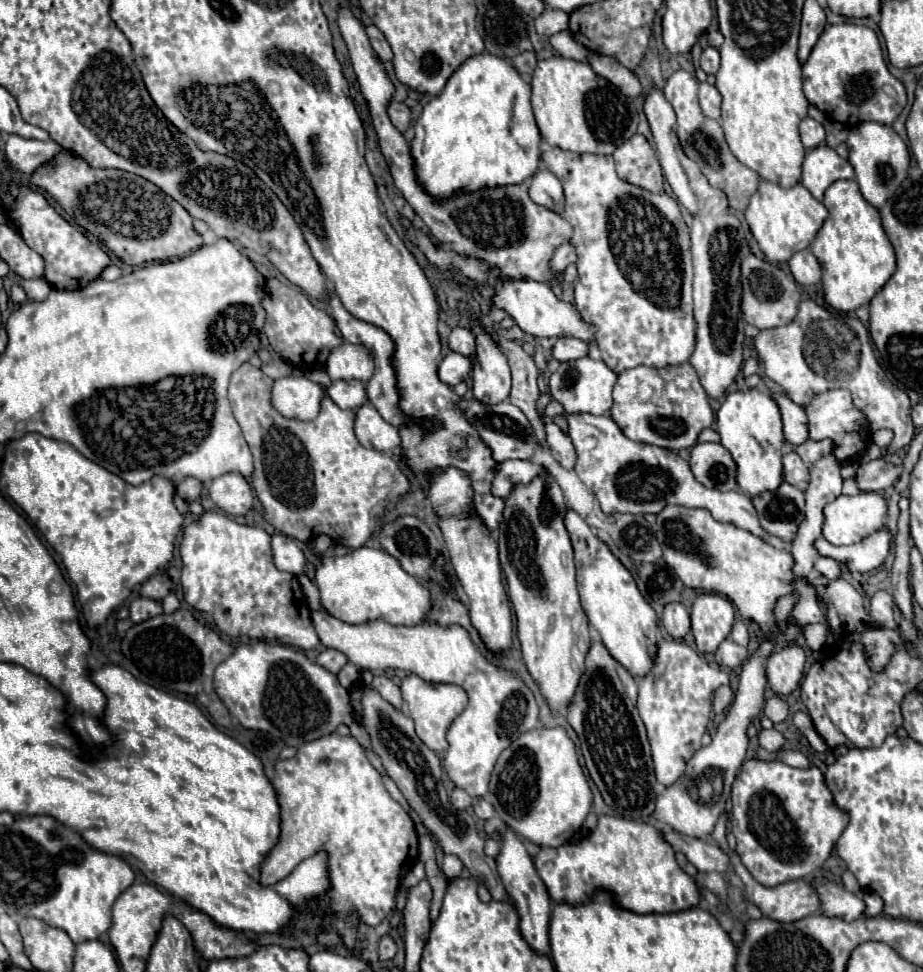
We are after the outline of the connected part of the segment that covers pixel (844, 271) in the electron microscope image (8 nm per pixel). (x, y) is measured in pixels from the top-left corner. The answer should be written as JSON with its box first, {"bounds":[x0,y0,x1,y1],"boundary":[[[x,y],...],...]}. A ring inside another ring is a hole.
{"bounds":[810,179,896,311],"boundary":[[[854,179],[832,183],[824,193],[822,203],[830,215],[812,241],[810,251],[816,255],[822,267],[824,299],[838,311],[856,311],[858,307],[868,305],[892,277],[896,269],[894,247],[882,229],[878,209],[862,197]]]}

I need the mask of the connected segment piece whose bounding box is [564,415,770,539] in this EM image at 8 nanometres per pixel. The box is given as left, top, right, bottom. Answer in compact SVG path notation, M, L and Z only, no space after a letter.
M564 415L570 427L570 439L578 453L576 473L580 481L594 491L600 501L604 513L632 513L632 515L658 515L666 505L680 507L702 507L712 513L716 521L736 523L762 539L770 539L770 535L760 527L756 519L756 511L752 511L750 497L738 491L716 491L706 489L690 471L688 461L684 461L678 453L642 445L630 441L616 421L610 415Z

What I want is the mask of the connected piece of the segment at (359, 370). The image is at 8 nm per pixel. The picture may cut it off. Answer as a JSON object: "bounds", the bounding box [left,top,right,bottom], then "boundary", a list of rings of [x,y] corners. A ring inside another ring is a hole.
{"bounds":[326,343,374,383],"boundary":[[[344,343],[328,357],[326,371],[332,381],[358,379],[366,383],[374,375],[374,359],[364,345]]]}

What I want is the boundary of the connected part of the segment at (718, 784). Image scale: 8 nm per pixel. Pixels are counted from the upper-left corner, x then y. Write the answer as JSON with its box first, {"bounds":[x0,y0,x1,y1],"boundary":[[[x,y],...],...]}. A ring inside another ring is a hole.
{"bounds":[654,641,772,837],"boundary":[[[764,641],[754,653],[754,657],[750,657],[744,663],[736,699],[726,719],[718,725],[718,731],[712,737],[712,743],[696,751],[696,755],[686,763],[686,771],[682,773],[682,777],[656,797],[654,817],[662,823],[668,823],[678,833],[684,833],[690,837],[704,837],[714,831],[714,825],[730,795],[734,773],[746,757],[746,747],[748,747],[746,729],[754,721],[754,717],[762,711],[762,705],[764,705],[764,689],[766,689],[764,659],[768,659],[770,653],[772,653],[772,641]]]}

